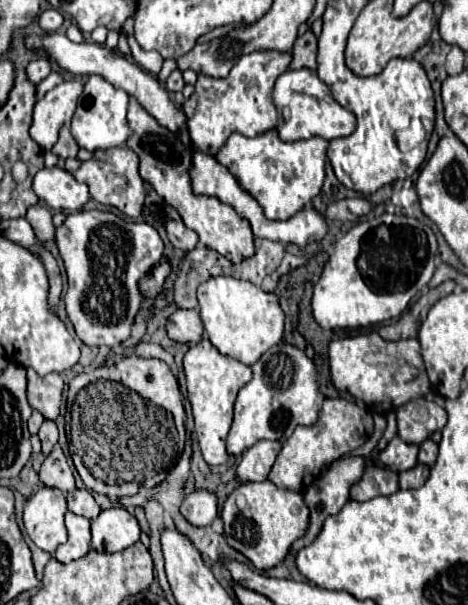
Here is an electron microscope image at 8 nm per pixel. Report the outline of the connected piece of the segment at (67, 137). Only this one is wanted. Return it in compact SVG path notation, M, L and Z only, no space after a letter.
M65 124L65 126L61 128L59 140L57 140L57 144L51 148L51 152L57 154L57 156L61 156L61 158L75 158L75 156L77 156L79 146L77 146L75 138L73 138L71 132L69 132L69 124Z

